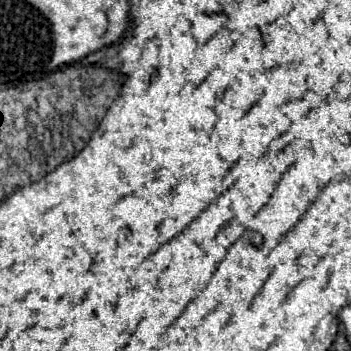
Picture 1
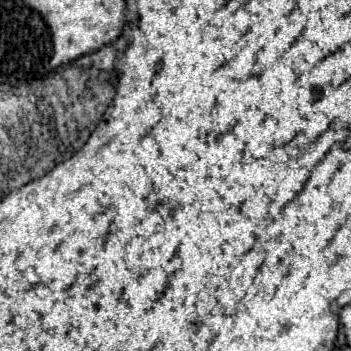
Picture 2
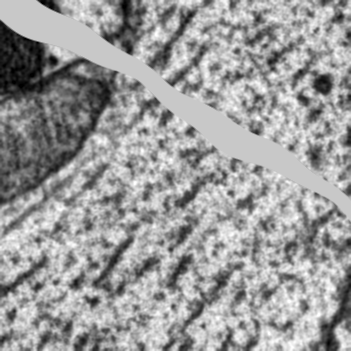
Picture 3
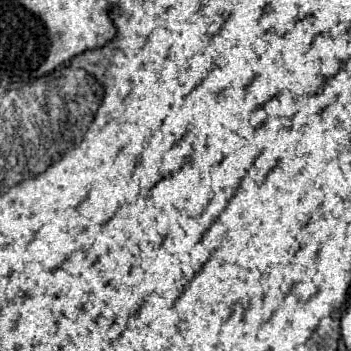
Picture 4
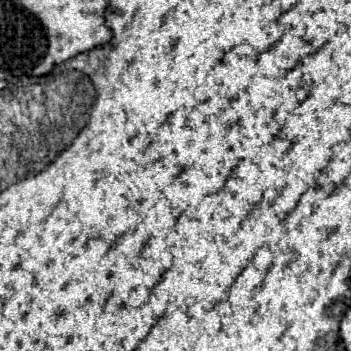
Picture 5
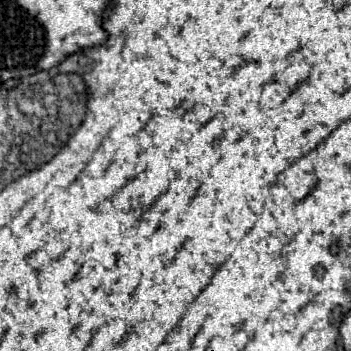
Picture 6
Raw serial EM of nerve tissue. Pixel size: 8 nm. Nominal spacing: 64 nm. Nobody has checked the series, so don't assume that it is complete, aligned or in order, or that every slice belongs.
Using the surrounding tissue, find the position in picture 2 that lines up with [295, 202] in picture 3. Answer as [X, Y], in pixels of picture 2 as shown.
[299, 196]

